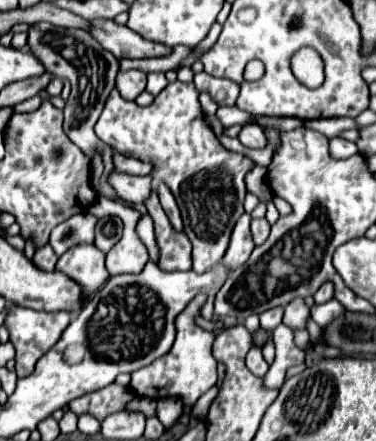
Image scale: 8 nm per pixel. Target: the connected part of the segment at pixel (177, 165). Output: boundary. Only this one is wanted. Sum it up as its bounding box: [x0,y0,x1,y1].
[96,80,254,274]

